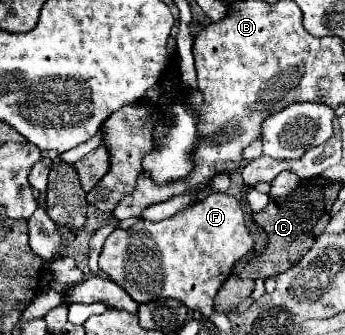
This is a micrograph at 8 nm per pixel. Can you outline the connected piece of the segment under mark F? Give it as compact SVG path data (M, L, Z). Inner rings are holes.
M207 193L195 205L163 221L139 221L131 229L115 227L103 243L99 267L137 303L161 297L183 301L203 315L213 313L213 299L231 275L233 263L253 247L241 203L227 193Z

